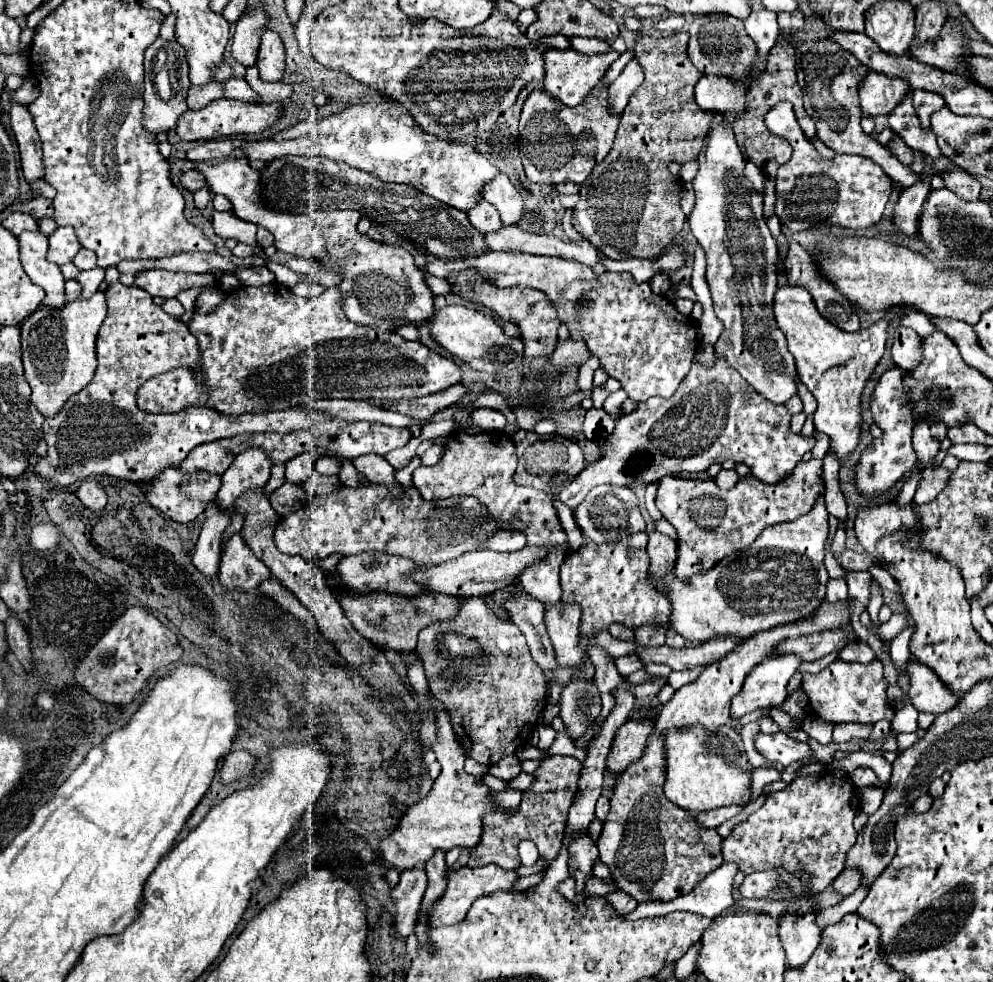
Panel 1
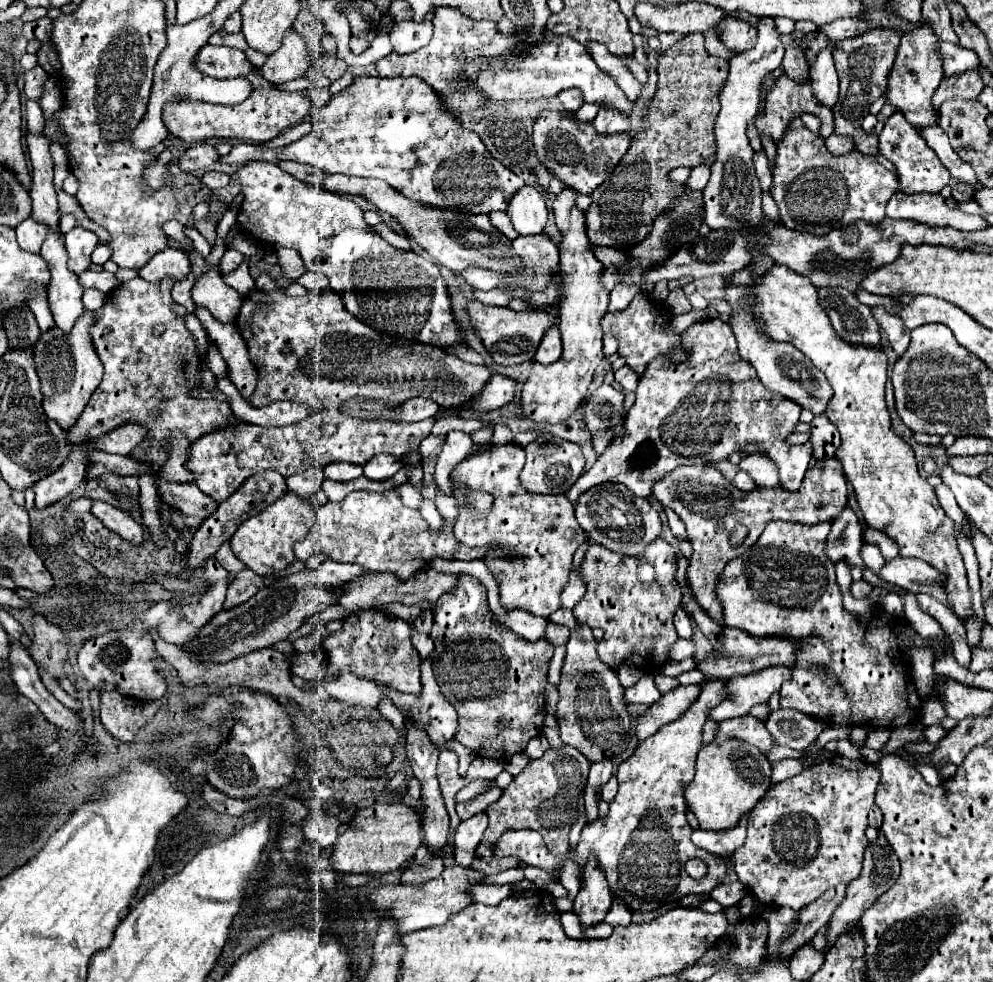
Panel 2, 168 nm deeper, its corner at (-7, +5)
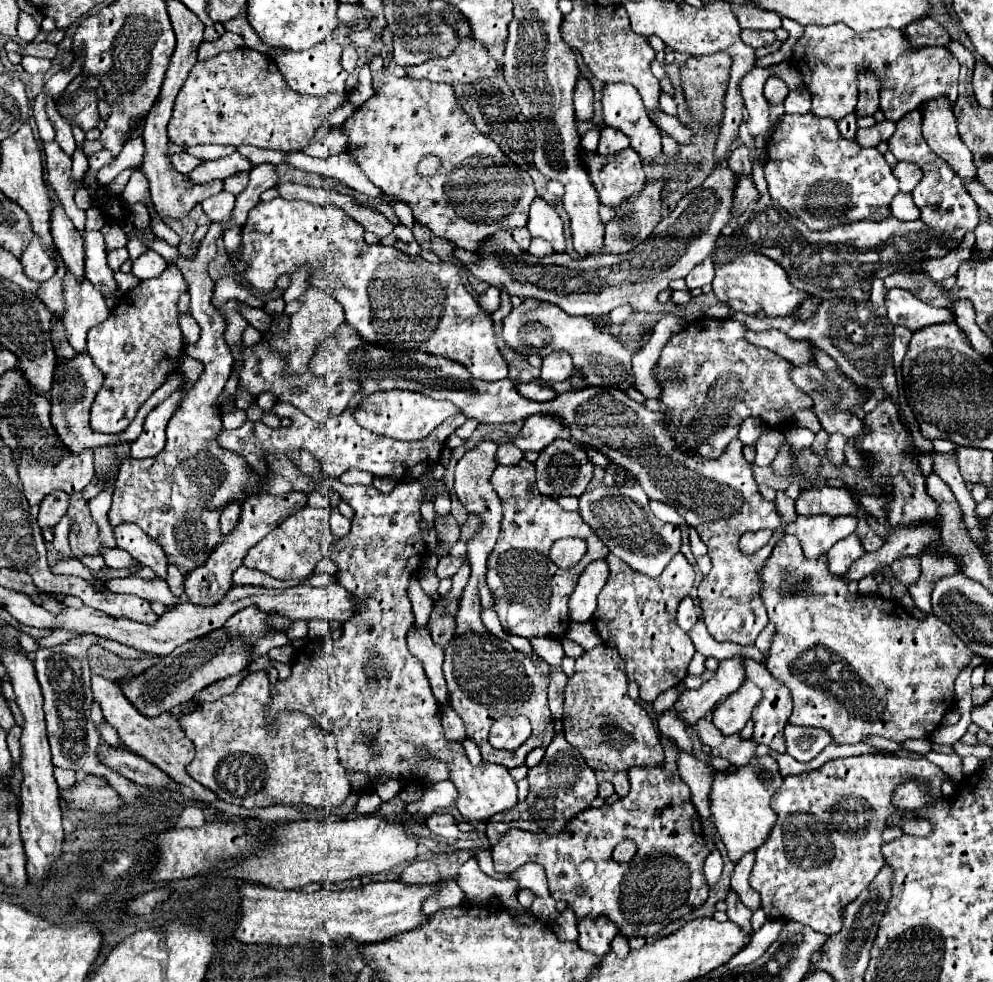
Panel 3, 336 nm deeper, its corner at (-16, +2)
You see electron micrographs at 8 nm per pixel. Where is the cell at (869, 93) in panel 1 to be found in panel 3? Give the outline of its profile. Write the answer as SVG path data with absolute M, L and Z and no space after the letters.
M936 98L936 102L928 102L928 106L922 106L920 110L922 134L928 146L946 160L962 180L972 180L976 176L976 166L970 150L958 136L956 118L948 98Z

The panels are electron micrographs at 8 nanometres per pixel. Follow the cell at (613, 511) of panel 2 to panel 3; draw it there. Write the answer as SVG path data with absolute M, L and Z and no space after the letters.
M636 484L598 486L594 490L586 490L580 496L580 516L612 554L646 576L660 576L672 556L680 550L680 528L658 520L648 506L648 496Z

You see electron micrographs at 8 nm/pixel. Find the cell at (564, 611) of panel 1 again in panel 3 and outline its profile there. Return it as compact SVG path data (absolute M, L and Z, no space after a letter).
M600 644L576 658L576 672L568 678L564 690L564 736L594 770L658 766L664 760L660 738L648 712L628 696L626 688L624 662L614 648Z

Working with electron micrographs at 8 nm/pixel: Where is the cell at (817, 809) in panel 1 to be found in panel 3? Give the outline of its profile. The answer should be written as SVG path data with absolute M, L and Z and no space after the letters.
M872 754L836 758L816 770L786 776L780 790L772 798L772 810L778 816L776 826L772 826L764 846L756 850L756 864L750 874L750 886L762 896L762 910L766 916L796 920L828 936L836 934L842 928L842 908L862 890L866 890L878 870L884 866L884 860L880 860L882 830L886 828L886 816L896 812L896 808L890 804L892 790L904 778L928 780L936 798L942 798L942 780L948 780L938 766L924 758L914 760Z

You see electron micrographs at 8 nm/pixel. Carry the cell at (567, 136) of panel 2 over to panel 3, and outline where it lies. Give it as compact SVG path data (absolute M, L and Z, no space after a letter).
M626 150L626 152L630 152L628 154L628 158L624 160L620 154L616 154L616 156L612 156L612 160L606 160L604 164L600 164L600 154L596 154L596 152L582 152L582 158L584 158L584 168L588 170L588 176L590 176L590 180L592 180L592 184L594 184L594 188L596 188L596 192L598 192L598 196L600 196L600 202L604 204L604 206L618 206L624 198L630 198L634 192L638 192L638 190L642 190L642 186L644 186L644 180L646 180L646 174L644 174L644 170L642 170L642 160L640 160L640 156L634 152L634 150Z

